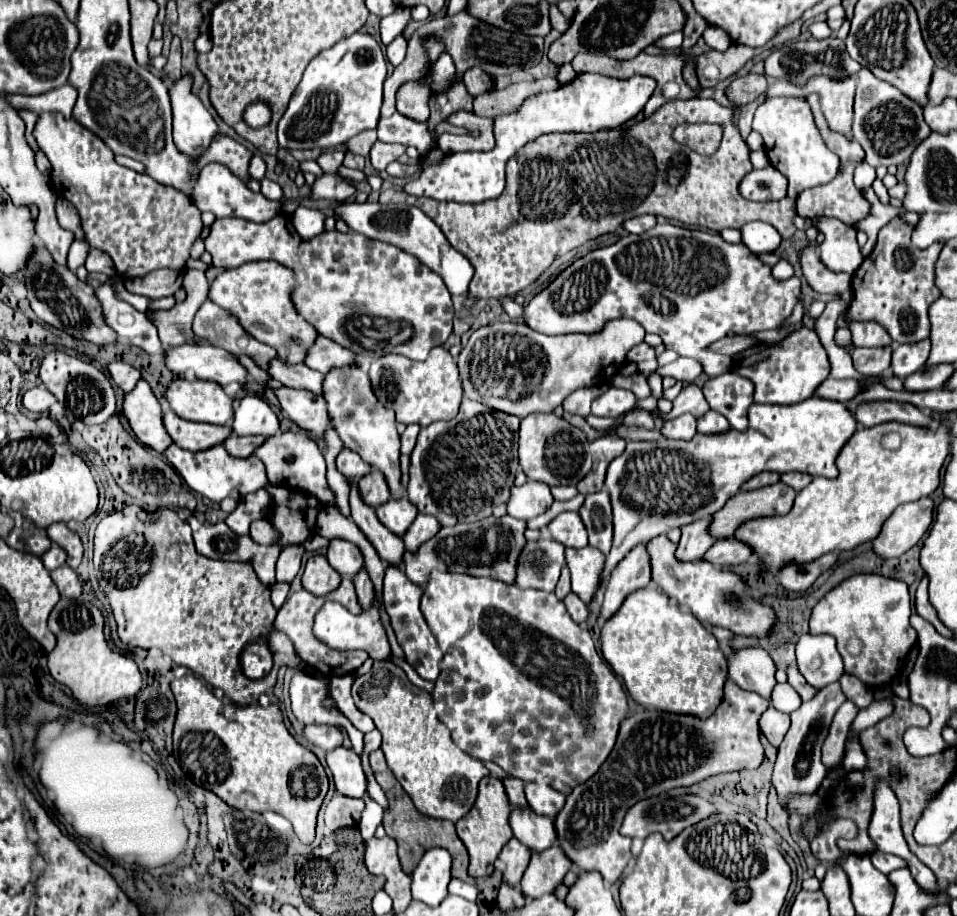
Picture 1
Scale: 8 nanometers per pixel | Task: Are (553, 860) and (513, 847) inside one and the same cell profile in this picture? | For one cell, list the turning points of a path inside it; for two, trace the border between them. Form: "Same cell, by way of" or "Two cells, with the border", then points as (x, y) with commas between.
Two cells, with the border (519, 888), (522, 877), (524, 876), (526, 869), (528, 868), (532, 855)

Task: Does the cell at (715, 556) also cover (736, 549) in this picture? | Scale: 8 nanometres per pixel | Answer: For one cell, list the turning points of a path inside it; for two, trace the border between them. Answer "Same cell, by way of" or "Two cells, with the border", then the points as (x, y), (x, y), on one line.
Same cell, by way of (715, 554)

